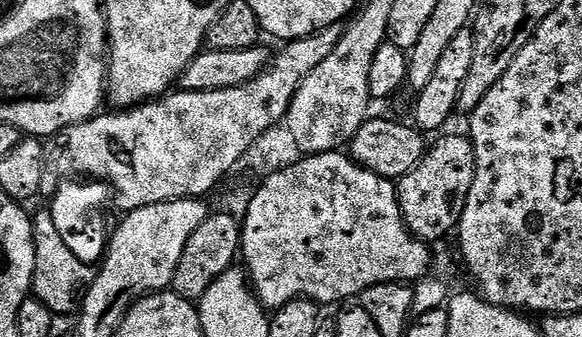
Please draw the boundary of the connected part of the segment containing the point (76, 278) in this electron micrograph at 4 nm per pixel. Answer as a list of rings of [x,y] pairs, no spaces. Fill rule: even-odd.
[[[51,209],[35,211],[32,220],[32,231],[34,232],[34,272],[32,273],[32,294],[46,308],[50,308],[53,315],[72,314],[79,315],[84,306],[84,298],[88,295],[92,281],[96,278],[96,270],[91,265],[78,260],[66,243],[58,234],[54,220],[52,219]]]

